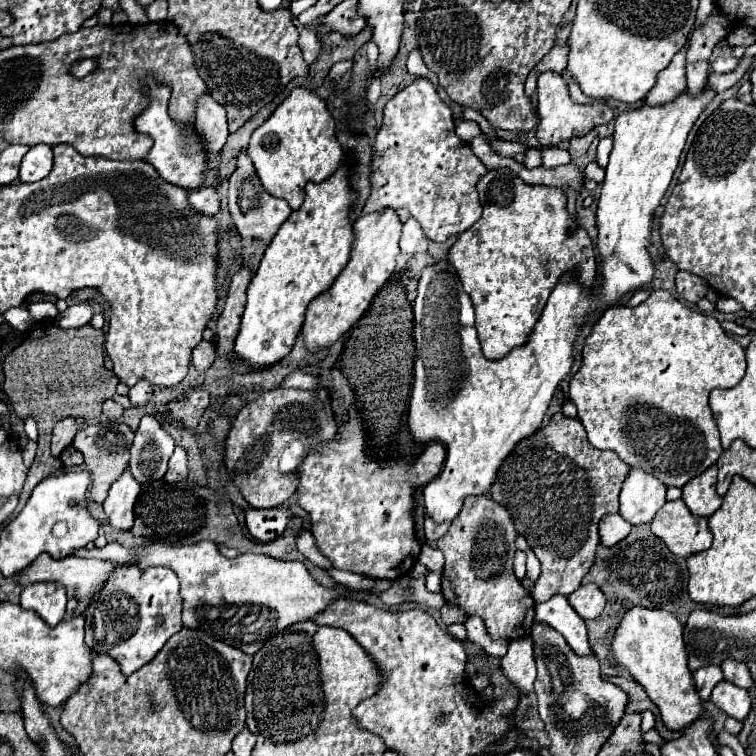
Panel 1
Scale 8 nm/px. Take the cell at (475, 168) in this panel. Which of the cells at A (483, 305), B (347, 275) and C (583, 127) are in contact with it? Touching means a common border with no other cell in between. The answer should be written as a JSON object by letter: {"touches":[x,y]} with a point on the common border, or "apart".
{"A":{"touches":[477,183]},"B":{"touches":[379,210]},"C":"apart"}

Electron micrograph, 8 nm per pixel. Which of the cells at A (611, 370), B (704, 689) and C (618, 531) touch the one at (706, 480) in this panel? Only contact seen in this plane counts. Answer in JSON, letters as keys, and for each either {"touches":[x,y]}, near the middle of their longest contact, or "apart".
{"A":{"touches":[697,475]},"B":"apart","C":"apart"}

